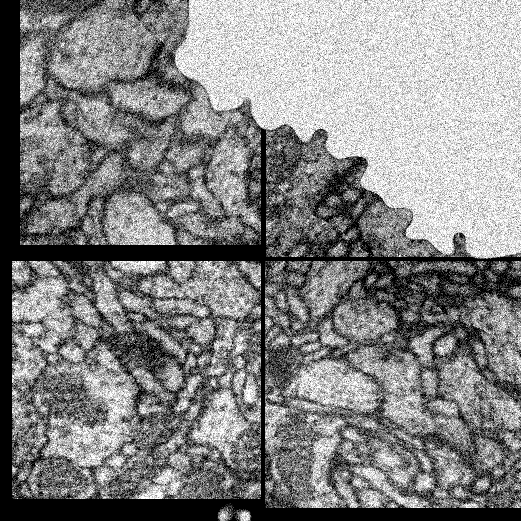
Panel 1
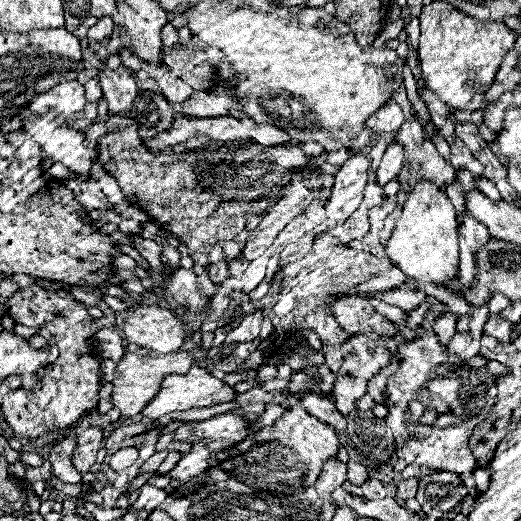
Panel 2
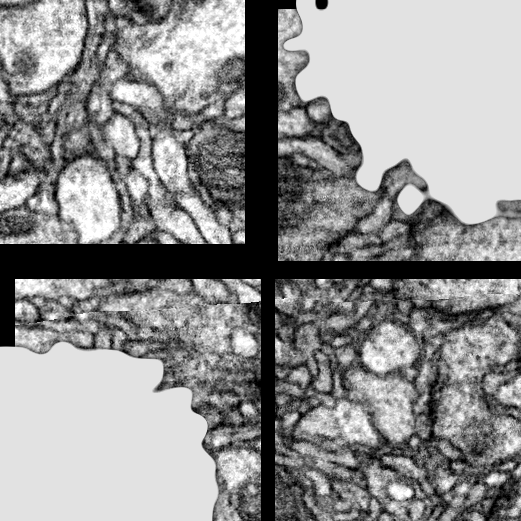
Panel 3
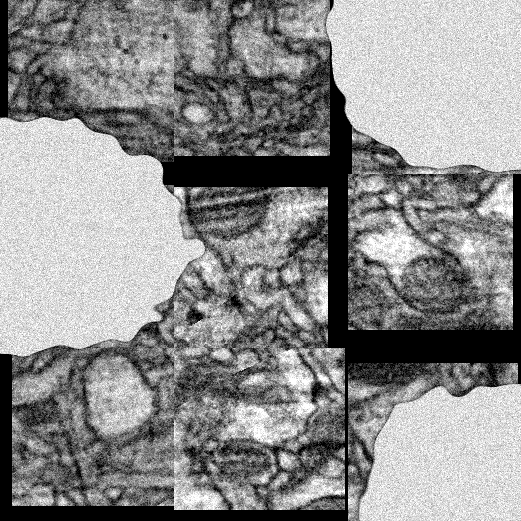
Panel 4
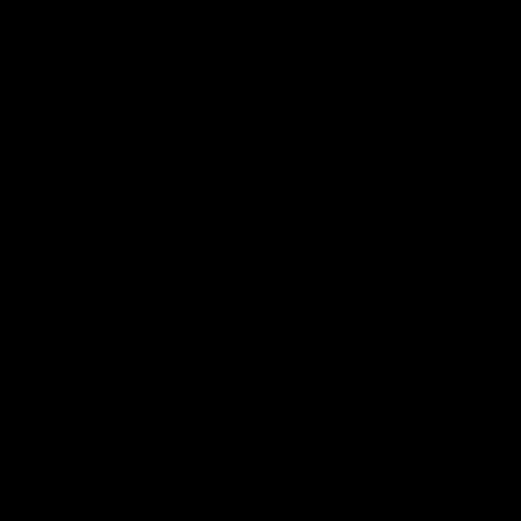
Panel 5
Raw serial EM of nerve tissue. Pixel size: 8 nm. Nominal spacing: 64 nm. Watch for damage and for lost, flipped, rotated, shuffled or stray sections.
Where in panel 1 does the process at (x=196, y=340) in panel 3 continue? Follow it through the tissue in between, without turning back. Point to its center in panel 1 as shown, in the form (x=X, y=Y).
(x=217, y=285)

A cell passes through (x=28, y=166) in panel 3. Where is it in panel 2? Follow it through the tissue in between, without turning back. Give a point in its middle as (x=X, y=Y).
(x=472, y=233)

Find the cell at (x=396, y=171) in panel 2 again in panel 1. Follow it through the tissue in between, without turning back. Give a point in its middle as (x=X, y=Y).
(x=185, y=155)

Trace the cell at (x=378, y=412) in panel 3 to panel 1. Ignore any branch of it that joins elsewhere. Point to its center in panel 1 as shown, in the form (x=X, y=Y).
(x=393, y=367)

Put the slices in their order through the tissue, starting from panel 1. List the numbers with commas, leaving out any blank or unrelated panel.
1, 4, 2, 3

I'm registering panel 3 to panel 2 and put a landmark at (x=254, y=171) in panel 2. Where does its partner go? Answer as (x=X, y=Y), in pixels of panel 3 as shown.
(x=223, y=161)

